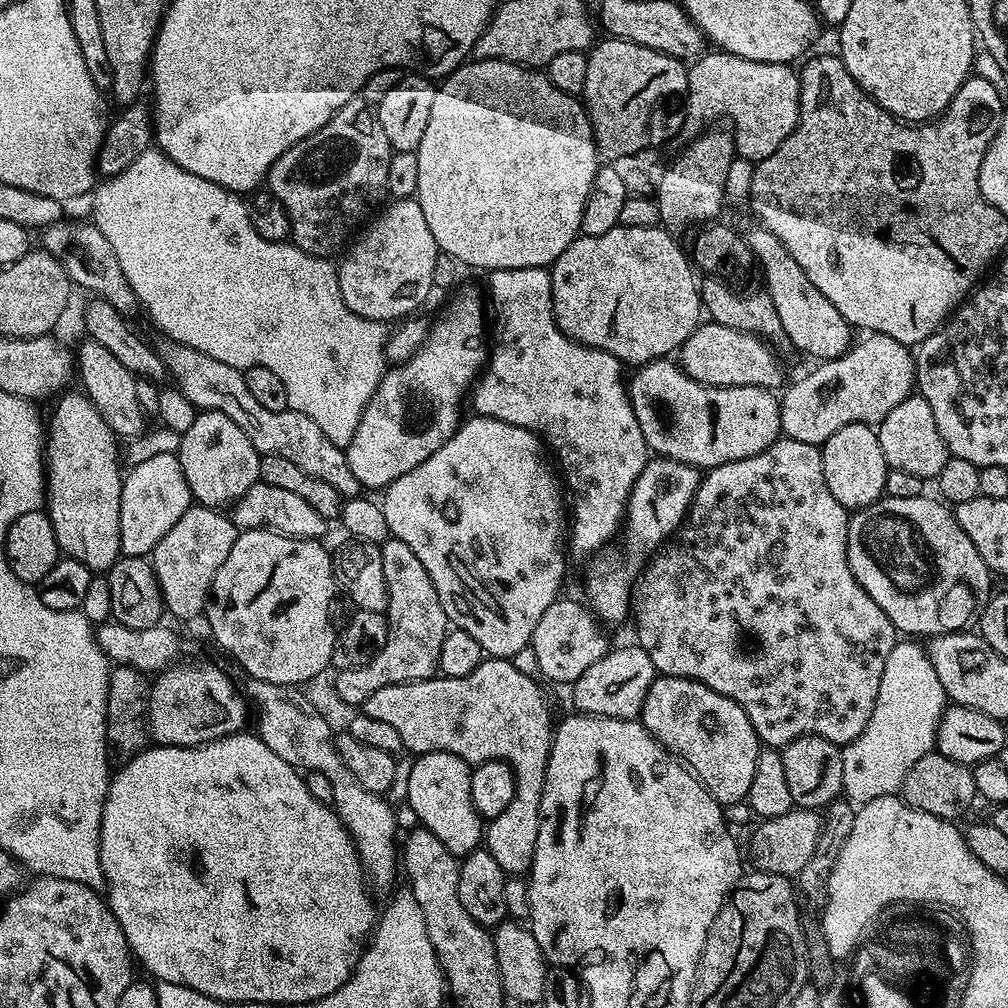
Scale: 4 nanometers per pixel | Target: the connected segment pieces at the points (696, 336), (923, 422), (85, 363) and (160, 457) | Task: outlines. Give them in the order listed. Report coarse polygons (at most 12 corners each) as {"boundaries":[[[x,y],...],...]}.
{"boundaries":[[[701,323],[678,350],[688,379],[711,388],[785,383],[759,336]],[[907,396],[878,425],[891,470],[934,478],[948,447],[930,402]],[[98,342],[75,353],[79,387],[117,437],[145,435],[135,374]],[[180,457],[122,479],[120,551],[151,557],[194,503]]]}

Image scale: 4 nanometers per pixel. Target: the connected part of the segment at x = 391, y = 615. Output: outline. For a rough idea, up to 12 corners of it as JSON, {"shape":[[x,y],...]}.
{"shape":[[406,542],[380,545],[386,646],[336,672],[362,706],[382,686],[437,675],[450,621]]}

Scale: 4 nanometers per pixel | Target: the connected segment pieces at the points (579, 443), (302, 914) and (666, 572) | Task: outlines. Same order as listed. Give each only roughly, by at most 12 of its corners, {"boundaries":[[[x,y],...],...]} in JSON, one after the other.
{"boundaries":[[[548,268],[487,273],[471,411],[535,432],[570,552],[617,539],[650,449],[618,358],[556,325]],[[266,742],[148,746],[100,857],[128,951],[236,1004],[373,935],[352,836]],[[817,445],[703,473],[634,588],[661,676],[854,742],[898,642]]]}

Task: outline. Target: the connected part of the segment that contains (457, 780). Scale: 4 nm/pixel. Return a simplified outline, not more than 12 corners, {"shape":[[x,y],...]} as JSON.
{"shape":[[417,755],[419,823],[457,858],[486,824],[470,798],[470,765]]}

